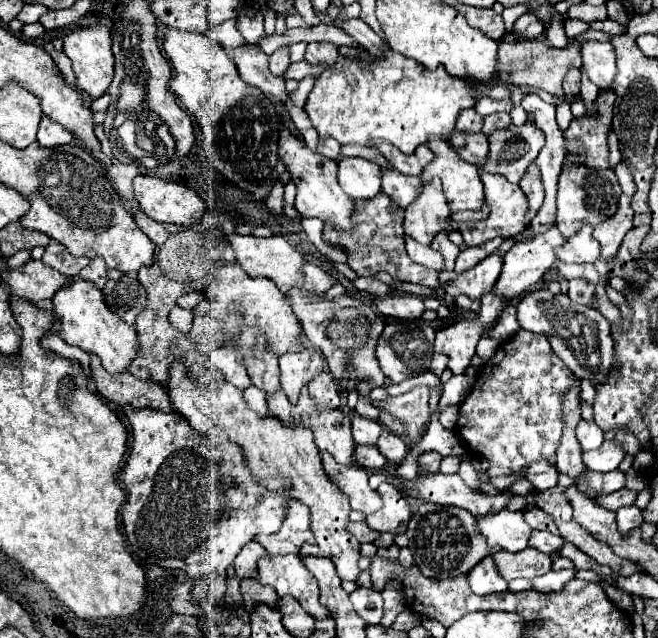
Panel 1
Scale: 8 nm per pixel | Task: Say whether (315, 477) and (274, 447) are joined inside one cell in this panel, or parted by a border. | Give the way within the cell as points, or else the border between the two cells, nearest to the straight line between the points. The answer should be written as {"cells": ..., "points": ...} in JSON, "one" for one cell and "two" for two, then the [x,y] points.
{"cells":"one","points":[[298,459]]}

